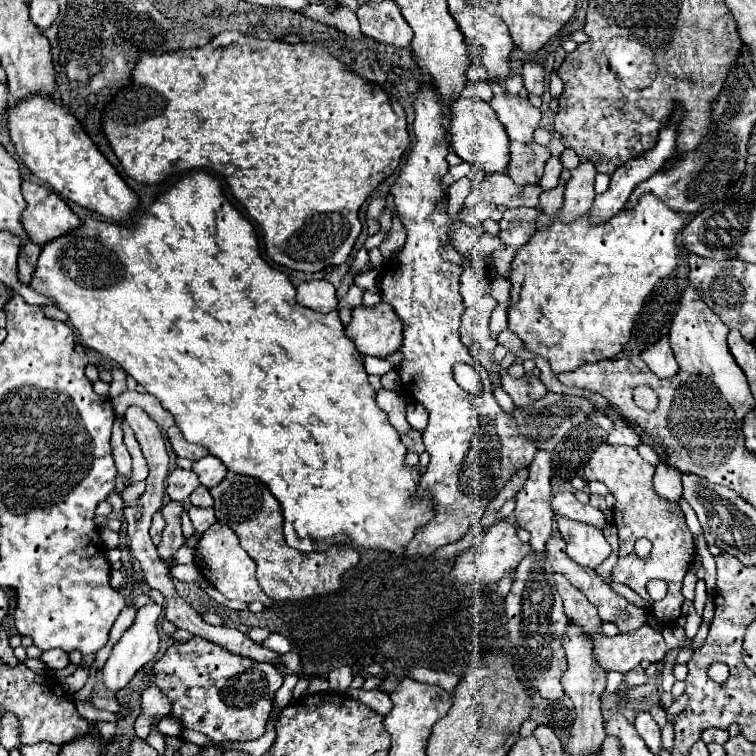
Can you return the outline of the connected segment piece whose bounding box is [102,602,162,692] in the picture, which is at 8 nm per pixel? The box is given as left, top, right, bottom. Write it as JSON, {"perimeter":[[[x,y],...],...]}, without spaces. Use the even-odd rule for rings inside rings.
{"perimeter":[[[146,604],[138,610],[138,616],[136,616],[136,622],[122,634],[122,638],[118,640],[118,644],[114,646],[110,658],[106,660],[104,668],[102,668],[102,680],[104,680],[104,686],[106,690],[110,692],[120,692],[128,686],[128,682],[134,678],[134,674],[146,666],[150,660],[154,660],[156,652],[158,652],[158,630],[156,630],[156,622],[160,618],[160,612],[162,612],[162,606],[158,604]]]}

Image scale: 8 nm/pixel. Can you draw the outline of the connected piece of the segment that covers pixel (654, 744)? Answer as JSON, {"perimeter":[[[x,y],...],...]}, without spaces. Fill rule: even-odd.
{"perimeter":[[[640,712],[634,720],[634,728],[638,730],[638,734],[644,738],[644,742],[648,744],[648,748],[658,754],[660,752],[660,746],[662,746],[662,740],[660,740],[660,728],[658,724],[654,722],[654,718],[650,716],[650,712]]]}

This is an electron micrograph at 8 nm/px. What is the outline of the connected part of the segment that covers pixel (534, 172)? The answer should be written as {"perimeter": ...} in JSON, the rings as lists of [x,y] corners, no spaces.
{"perimeter":[[[510,142],[510,162],[506,176],[510,176],[518,186],[534,184],[544,172],[544,164],[550,158],[550,150],[540,144],[530,144],[528,150],[520,150],[518,142]]]}

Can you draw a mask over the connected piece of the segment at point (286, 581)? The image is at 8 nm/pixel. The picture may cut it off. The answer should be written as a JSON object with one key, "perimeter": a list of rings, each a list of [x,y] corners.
{"perimeter":[[[228,472],[228,476],[210,490],[214,512],[222,524],[228,524],[238,536],[240,546],[256,562],[256,578],[268,598],[274,602],[312,600],[326,594],[336,594],[344,588],[344,576],[358,566],[360,552],[350,548],[330,548],[326,552],[302,554],[284,542],[282,510],[266,484],[250,476]]]}

